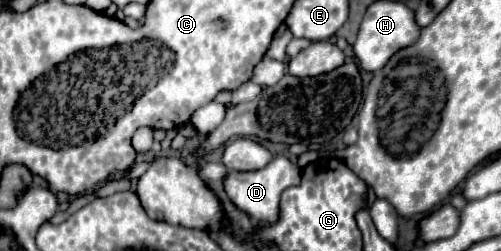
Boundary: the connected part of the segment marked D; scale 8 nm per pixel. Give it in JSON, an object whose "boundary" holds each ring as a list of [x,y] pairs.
{"boundary":[[[276,156],[270,160],[268,166],[254,170],[254,172],[228,172],[228,178],[224,180],[224,188],[228,198],[236,202],[240,210],[250,214],[252,218],[266,222],[266,224],[276,224],[280,218],[280,196],[286,188],[298,186],[302,180],[298,164],[294,164],[286,156]]]}

